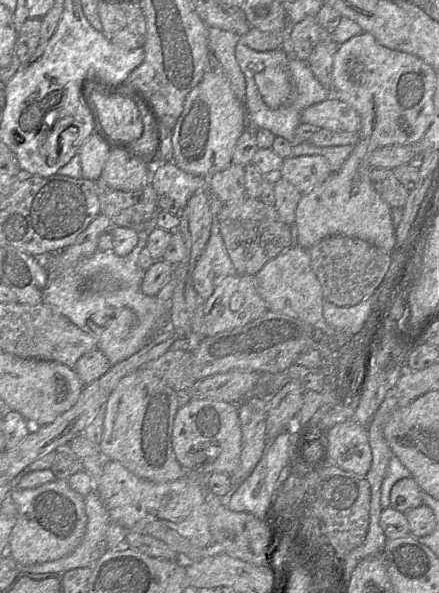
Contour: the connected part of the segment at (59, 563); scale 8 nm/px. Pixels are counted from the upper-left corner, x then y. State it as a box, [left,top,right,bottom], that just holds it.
[20,490,128,575]

